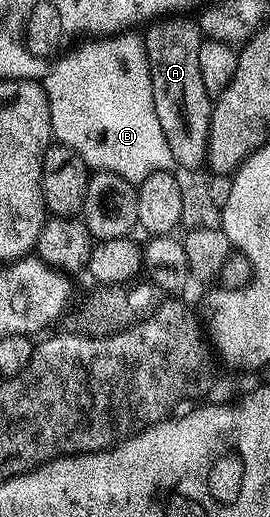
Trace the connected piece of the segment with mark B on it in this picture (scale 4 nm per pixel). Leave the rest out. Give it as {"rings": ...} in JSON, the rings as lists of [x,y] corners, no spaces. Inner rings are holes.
{"rings":[[[133,31],[120,32],[113,36],[99,36],[93,41],[95,44],[75,43],[73,45],[73,47],[75,46],[74,49],[71,47],[69,50],[63,51],[49,65],[44,77],[44,87],[48,98],[48,106],[50,107],[50,130],[53,139],[57,143],[74,148],[76,154],[80,154],[80,158],[84,158],[87,168],[100,172],[111,172],[120,178],[124,178],[129,184],[137,186],[141,184],[144,178],[148,178],[148,174],[171,171],[175,167],[175,163],[172,158],[172,149],[168,147],[168,138],[164,138],[164,130],[160,130],[160,118],[156,118],[156,106],[152,102],[152,78],[150,77],[150,67],[146,57],[146,46],[141,35],[134,35],[138,34]]]}

